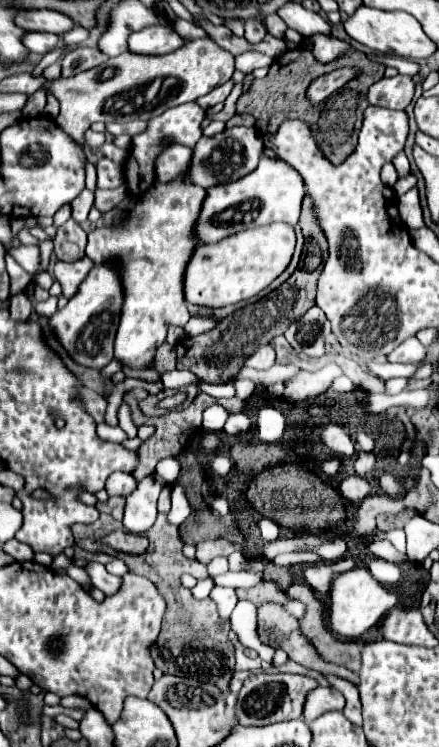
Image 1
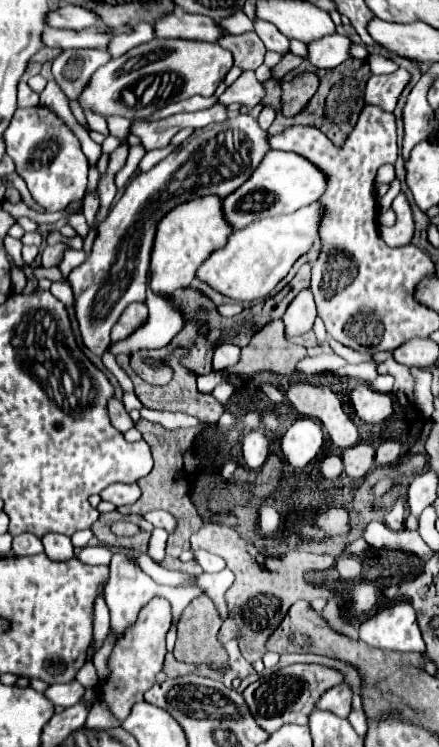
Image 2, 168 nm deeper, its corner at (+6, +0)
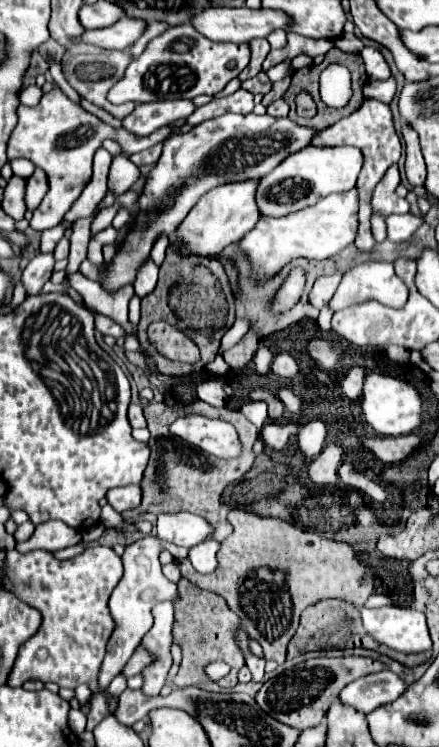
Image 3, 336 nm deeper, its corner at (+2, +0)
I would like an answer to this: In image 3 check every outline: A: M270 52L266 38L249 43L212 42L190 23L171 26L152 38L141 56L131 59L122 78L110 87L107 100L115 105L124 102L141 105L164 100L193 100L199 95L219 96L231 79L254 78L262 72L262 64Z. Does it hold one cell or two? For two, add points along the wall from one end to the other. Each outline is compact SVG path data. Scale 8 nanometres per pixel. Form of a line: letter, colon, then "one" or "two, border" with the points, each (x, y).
A: two, border (248, 43), (248, 63), (238, 74), (238, 77)

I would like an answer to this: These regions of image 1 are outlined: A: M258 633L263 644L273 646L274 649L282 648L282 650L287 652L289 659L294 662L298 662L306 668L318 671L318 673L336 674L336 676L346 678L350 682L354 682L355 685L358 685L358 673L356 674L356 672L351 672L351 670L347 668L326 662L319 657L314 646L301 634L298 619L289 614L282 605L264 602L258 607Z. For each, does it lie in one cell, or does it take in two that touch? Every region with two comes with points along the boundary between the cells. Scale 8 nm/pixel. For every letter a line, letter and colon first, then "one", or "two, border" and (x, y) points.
A: one

